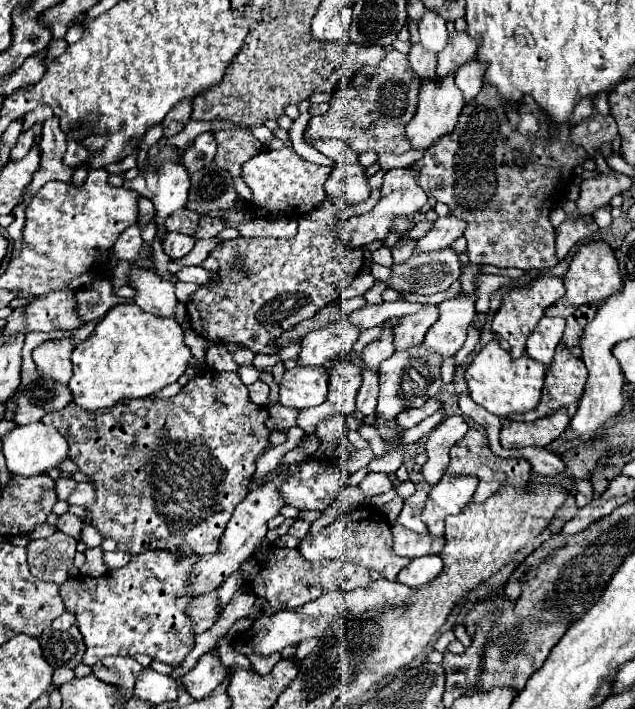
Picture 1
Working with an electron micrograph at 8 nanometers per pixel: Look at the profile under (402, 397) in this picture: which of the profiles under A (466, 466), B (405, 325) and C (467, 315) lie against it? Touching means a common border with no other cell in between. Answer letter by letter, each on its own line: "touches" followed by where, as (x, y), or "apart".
A: apart
B: touches (409, 349)
C: touches (432, 352)

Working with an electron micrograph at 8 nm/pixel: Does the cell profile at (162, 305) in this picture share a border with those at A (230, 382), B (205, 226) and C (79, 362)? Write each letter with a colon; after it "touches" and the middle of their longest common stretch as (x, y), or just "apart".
A: apart
B: apart
C: touches (151, 313)

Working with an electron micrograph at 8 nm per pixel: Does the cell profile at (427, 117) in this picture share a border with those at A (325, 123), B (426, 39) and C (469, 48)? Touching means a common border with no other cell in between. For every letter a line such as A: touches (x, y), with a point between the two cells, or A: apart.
A: touches (411, 118)
B: apart
C: touches (446, 76)

